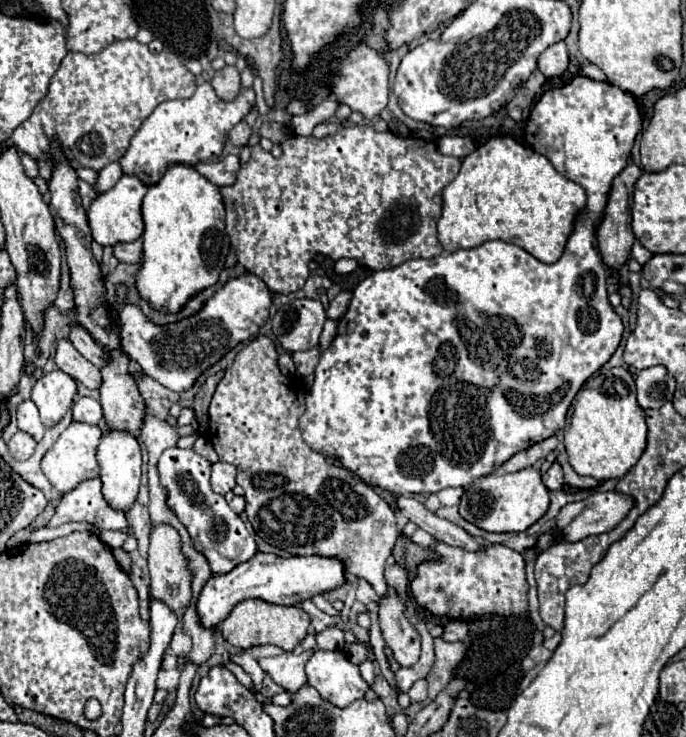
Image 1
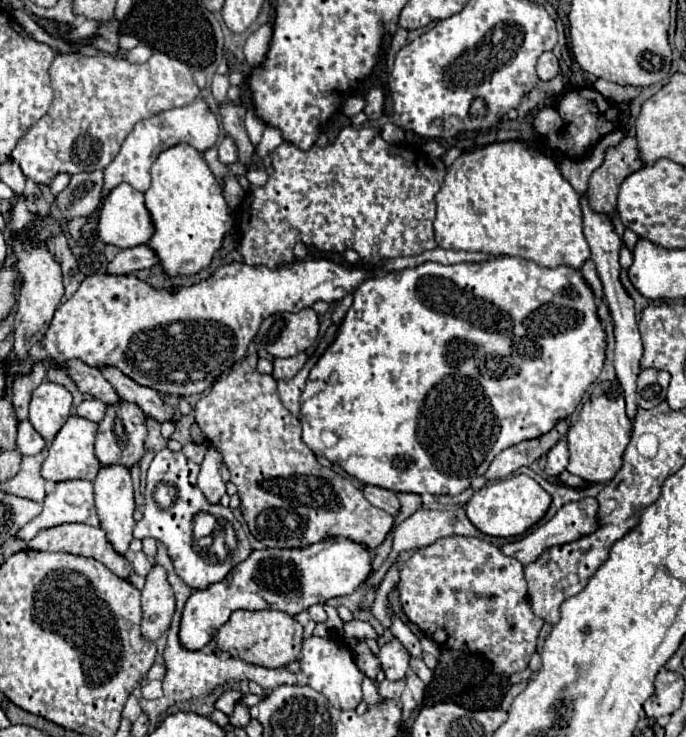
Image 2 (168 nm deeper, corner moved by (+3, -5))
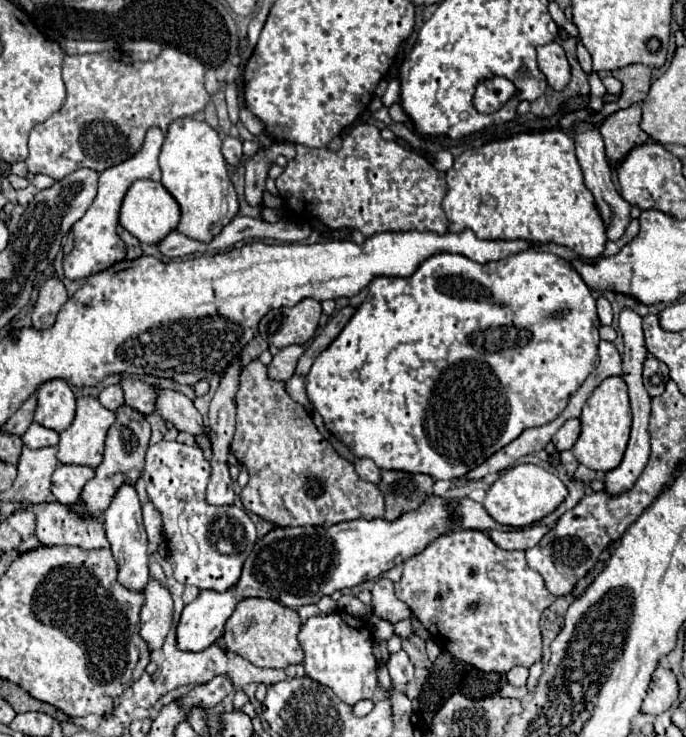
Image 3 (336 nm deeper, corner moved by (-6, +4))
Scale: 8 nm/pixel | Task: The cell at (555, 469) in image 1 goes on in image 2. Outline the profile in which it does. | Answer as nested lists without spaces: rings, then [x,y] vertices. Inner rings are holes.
[[[566,438],[558,440],[556,446],[552,446],[546,454],[548,458],[548,464],[546,464],[546,474],[548,476],[558,476],[562,470],[566,470],[568,466],[568,444],[566,444]]]

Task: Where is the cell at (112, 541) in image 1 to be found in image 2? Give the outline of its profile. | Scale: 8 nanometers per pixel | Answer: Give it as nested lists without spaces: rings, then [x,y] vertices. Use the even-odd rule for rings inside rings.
[[[168,448],[160,450],[154,454],[154,460],[150,462],[150,468],[148,468],[148,474],[146,474],[146,490],[144,490],[144,516],[142,520],[136,524],[134,528],[134,538],[154,538],[158,542],[162,542],[166,548],[168,548],[168,554],[174,562],[174,570],[176,574],[184,580],[184,584],[188,584],[190,588],[194,590],[204,590],[220,580],[226,578],[226,574],[236,566],[240,564],[242,560],[248,558],[250,554],[250,544],[248,544],[248,538],[240,526],[240,522],[234,518],[232,510],[230,508],[224,508],[222,504],[210,504],[206,502],[204,494],[198,490],[196,486],[196,476],[198,476],[198,470],[200,466],[194,464],[192,460],[188,460],[182,452],[172,452]],[[158,482],[164,482],[164,484],[170,484],[176,488],[176,498],[174,498],[174,504],[168,508],[168,510],[162,510],[156,500],[154,500],[154,490],[156,490],[156,484]],[[198,512],[208,512],[208,514],[214,514],[214,516],[220,516],[224,520],[228,520],[234,530],[236,530],[236,540],[238,540],[238,546],[236,546],[236,552],[232,552],[232,558],[228,558],[226,562],[218,562],[216,566],[210,566],[206,560],[202,560],[202,556],[194,550],[194,542],[192,542],[192,520]]]

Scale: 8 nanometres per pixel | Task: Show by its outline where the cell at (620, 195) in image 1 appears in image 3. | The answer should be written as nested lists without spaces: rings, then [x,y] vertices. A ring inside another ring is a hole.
[[[631,105],[623,111],[617,111],[601,125],[601,135],[605,141],[605,153],[611,167],[617,167],[633,147],[639,147],[649,141],[647,133],[641,131],[641,105]]]

